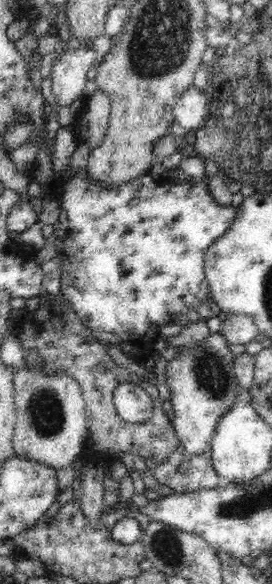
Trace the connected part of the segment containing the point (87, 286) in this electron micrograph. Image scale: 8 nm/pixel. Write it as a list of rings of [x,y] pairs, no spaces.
[[[78,172],[76,178],[72,176],[62,176],[60,180],[60,186],[56,188],[58,193],[61,195],[62,207],[68,215],[68,229],[66,231],[66,238],[64,239],[64,252],[70,254],[68,256],[62,256],[61,272],[62,284],[60,291],[66,302],[71,303],[71,308],[78,315],[78,318],[93,332],[94,338],[100,344],[109,344],[110,346],[118,346],[122,350],[122,354],[134,359],[138,362],[145,361],[149,356],[154,353],[154,343],[160,337],[160,328],[166,326],[166,324],[179,323],[178,320],[172,319],[172,314],[188,314],[191,315],[191,311],[195,311],[200,302],[210,301],[209,284],[206,281],[204,275],[204,254],[208,250],[208,246],[212,244],[217,237],[222,236],[226,231],[230,229],[233,221],[236,217],[236,208],[232,206],[221,206],[216,202],[212,194],[208,192],[205,184],[196,183],[189,184],[174,184],[174,204],[170,200],[170,188],[168,186],[162,186],[162,182],[154,182],[154,178],[148,176],[148,174],[134,178],[132,181],[126,181],[124,184],[103,184],[103,182],[96,182],[96,180],[88,181],[84,178],[84,172]]]

